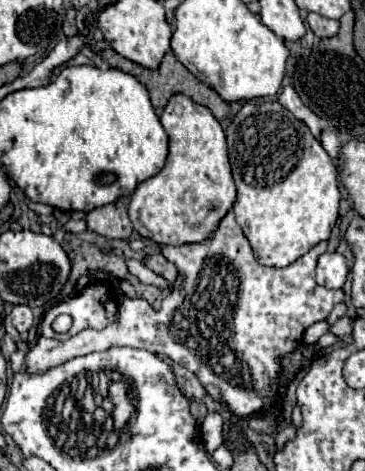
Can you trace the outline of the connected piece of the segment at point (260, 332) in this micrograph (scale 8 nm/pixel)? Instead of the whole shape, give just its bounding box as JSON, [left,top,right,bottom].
[24,212,344,416]

